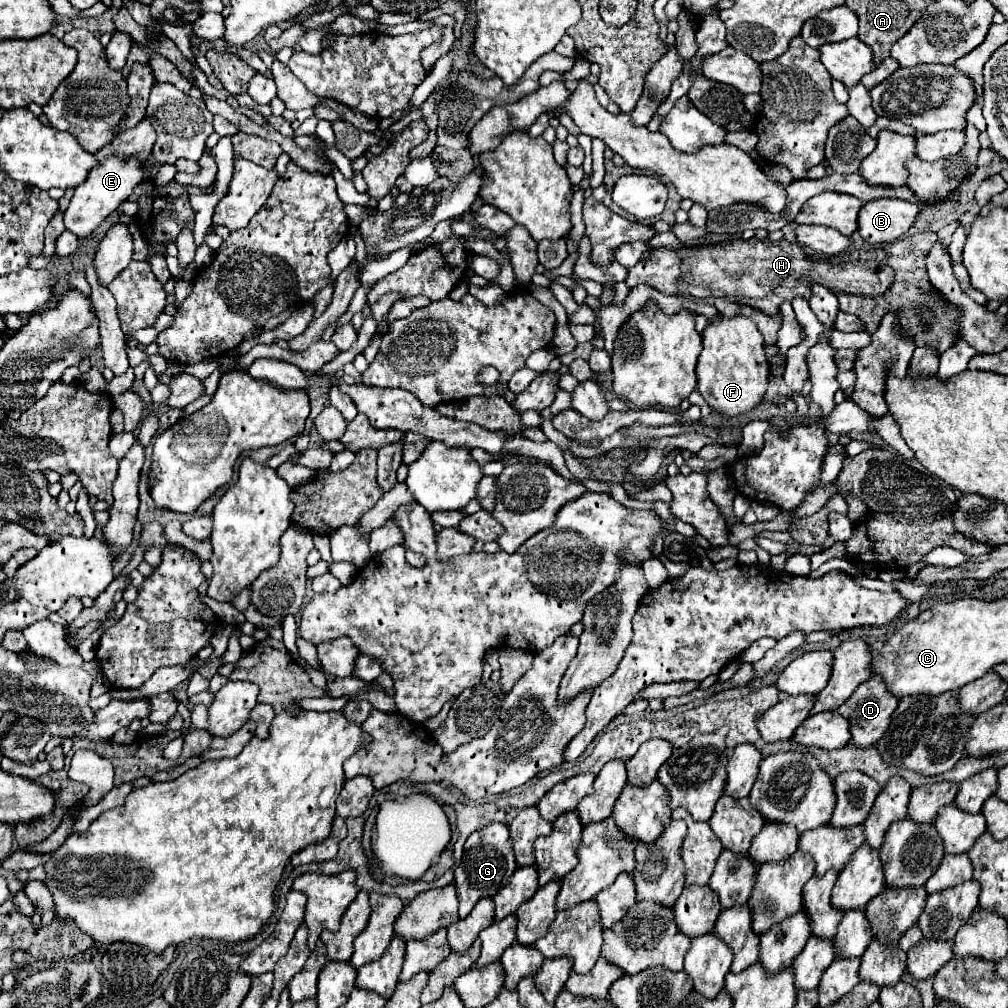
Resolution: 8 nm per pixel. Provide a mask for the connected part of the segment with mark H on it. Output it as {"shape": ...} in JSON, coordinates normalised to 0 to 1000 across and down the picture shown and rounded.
{"shape":[[[731,236],[709,244],[678,244],[676,248],[650,246],[638,258],[634,258],[622,270],[620,282],[624,286],[642,282],[662,294],[689,294],[705,296],[715,294],[725,300],[743,302],[757,308],[759,312],[771,312],[775,300],[795,294],[803,298],[803,282],[811,280],[822,288],[836,288],[860,296],[874,294],[886,282],[886,266],[870,260],[844,260],[844,262],[816,262],[803,260],[801,250],[795,242],[753,236]]]}

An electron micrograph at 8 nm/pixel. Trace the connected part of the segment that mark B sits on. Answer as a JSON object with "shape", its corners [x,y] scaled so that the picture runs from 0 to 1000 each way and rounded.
{"shape":[[[872,196],[854,204],[850,230],[862,242],[892,238],[908,220],[912,204],[892,196]]]}

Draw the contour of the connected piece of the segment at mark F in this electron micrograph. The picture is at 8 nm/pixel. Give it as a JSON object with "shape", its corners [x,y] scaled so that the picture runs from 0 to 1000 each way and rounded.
{"shape":[[[711,313],[695,329],[697,347],[691,357],[691,387],[699,399],[717,413],[731,413],[747,407],[759,393],[763,381],[763,359],[757,333],[747,317],[737,313]]]}

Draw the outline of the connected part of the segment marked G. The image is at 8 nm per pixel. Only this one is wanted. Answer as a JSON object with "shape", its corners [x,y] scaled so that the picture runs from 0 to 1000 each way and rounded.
{"shape":[[[489,815],[489,817],[483,817],[481,821],[477,821],[477,823],[469,825],[461,835],[459,855],[451,861],[451,881],[453,881],[453,889],[455,889],[455,909],[461,911],[469,903],[473,893],[483,891],[483,889],[491,889],[505,875],[505,871],[509,869],[511,863],[513,863],[513,855],[511,855],[509,835],[507,835],[503,817]]]}

